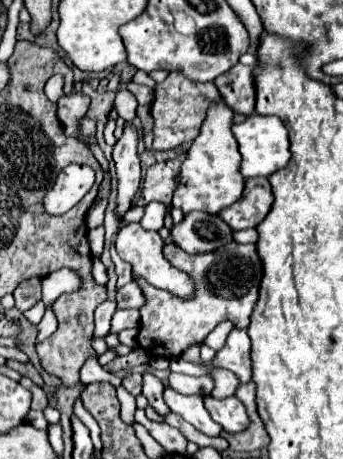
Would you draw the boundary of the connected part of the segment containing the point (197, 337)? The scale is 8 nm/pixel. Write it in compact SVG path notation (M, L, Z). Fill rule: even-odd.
M236 241L202 255L188 255L174 243L164 245L164 257L170 265L186 271L196 283L196 299L182 301L168 291L152 287L146 279L138 277L136 283L146 295L146 305L140 309L140 333L138 343L156 357L178 357L192 345L202 345L204 337L220 323L232 321L234 327L248 327L252 309L258 301L258 289L262 281L262 261L256 245L240 245Z

